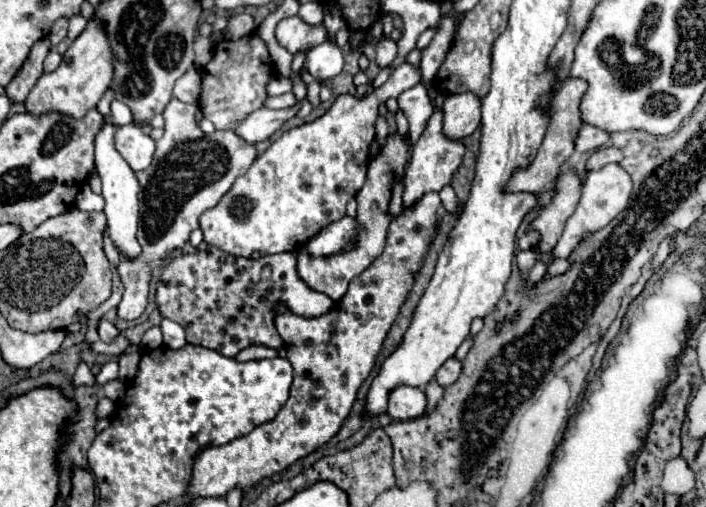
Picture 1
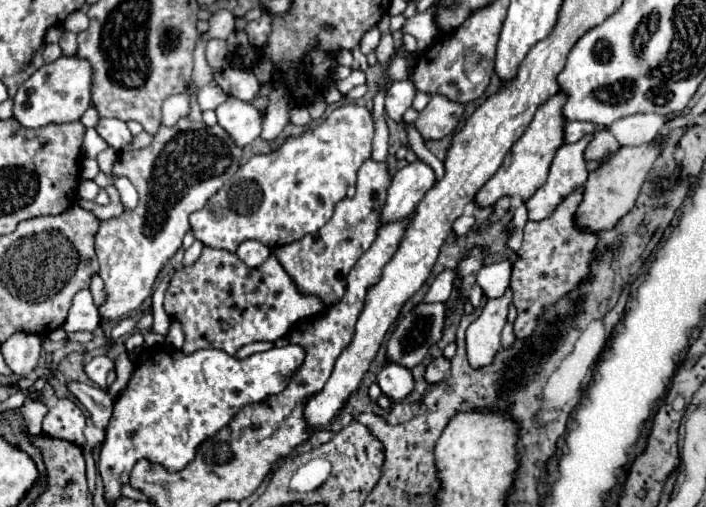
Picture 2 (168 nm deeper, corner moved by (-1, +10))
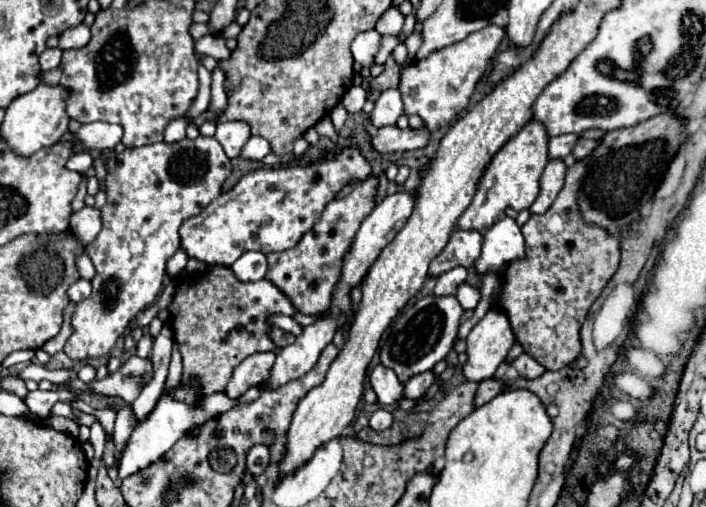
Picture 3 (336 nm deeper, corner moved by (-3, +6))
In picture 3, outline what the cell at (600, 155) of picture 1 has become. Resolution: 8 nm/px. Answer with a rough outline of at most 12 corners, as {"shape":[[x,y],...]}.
{"shape":[[579,136],[573,158],[583,160],[597,146],[595,140]]}

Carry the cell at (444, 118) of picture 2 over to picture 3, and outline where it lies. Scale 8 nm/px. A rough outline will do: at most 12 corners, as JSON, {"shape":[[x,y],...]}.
{"shape":[[379,128],[371,146],[379,154],[423,148],[429,130]]}

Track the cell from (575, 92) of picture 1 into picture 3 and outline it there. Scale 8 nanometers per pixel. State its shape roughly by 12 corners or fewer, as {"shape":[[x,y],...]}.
{"shape":[[529,122],[483,170],[461,230],[529,208],[547,166],[547,132]]}

